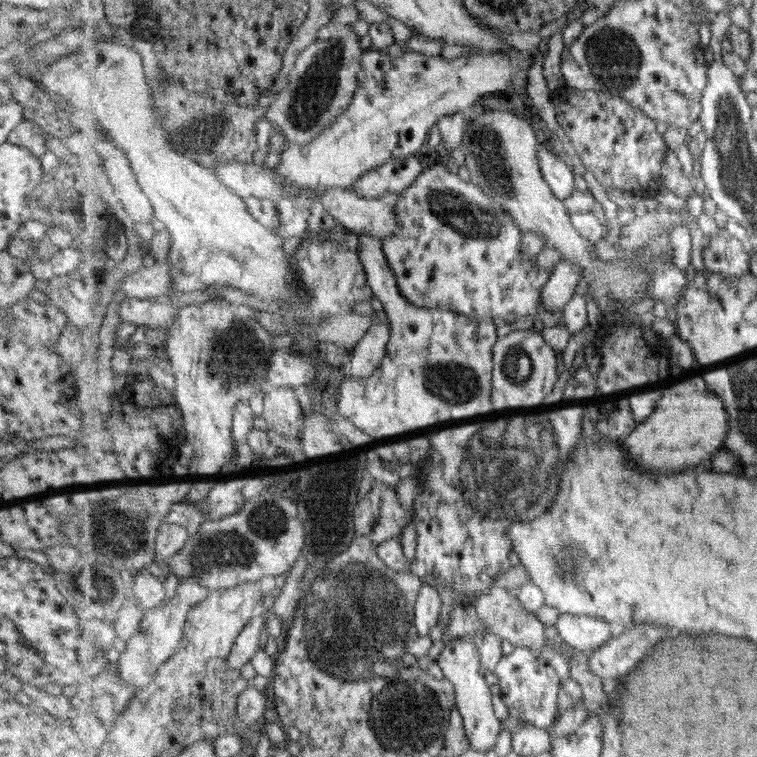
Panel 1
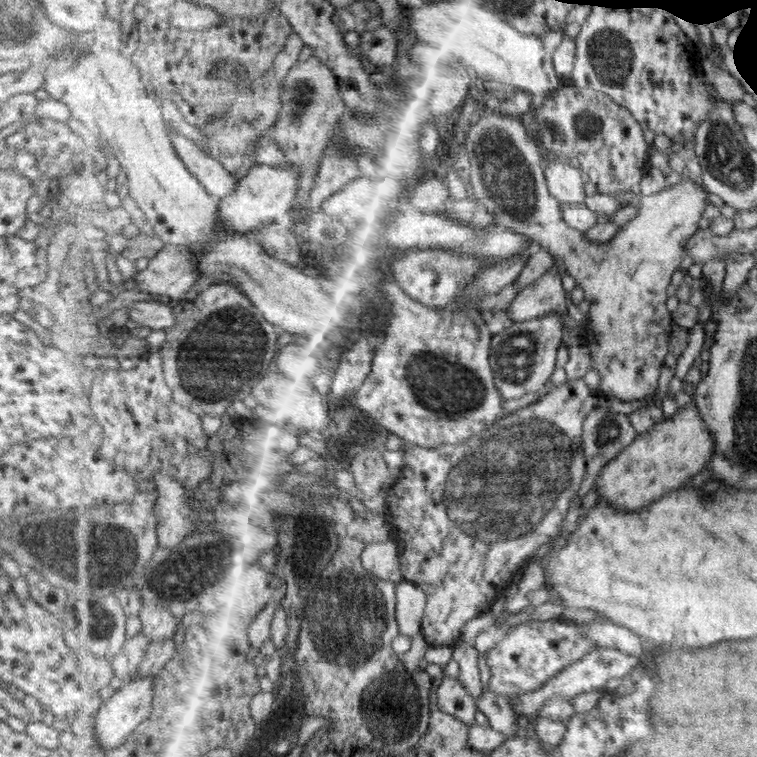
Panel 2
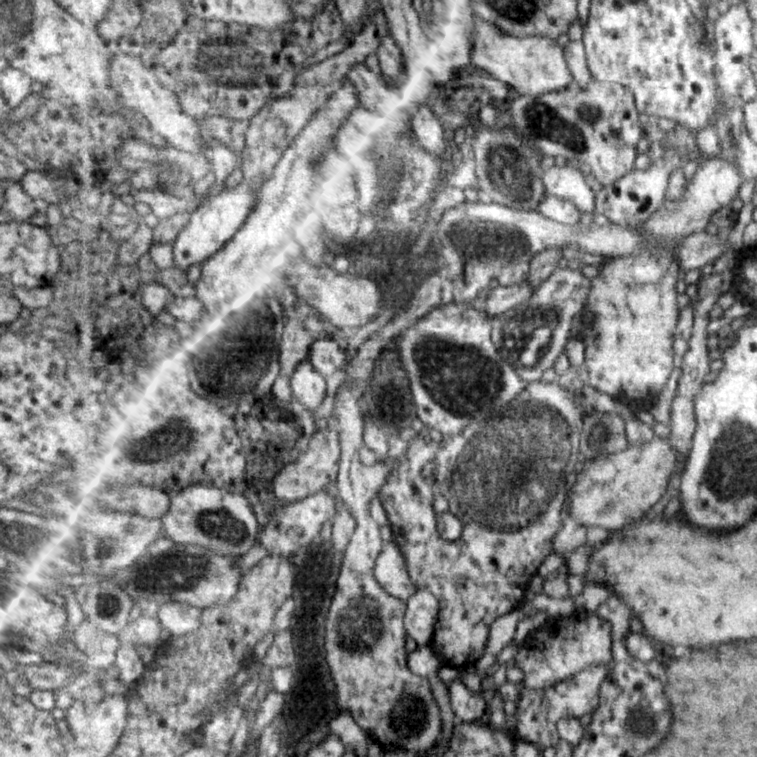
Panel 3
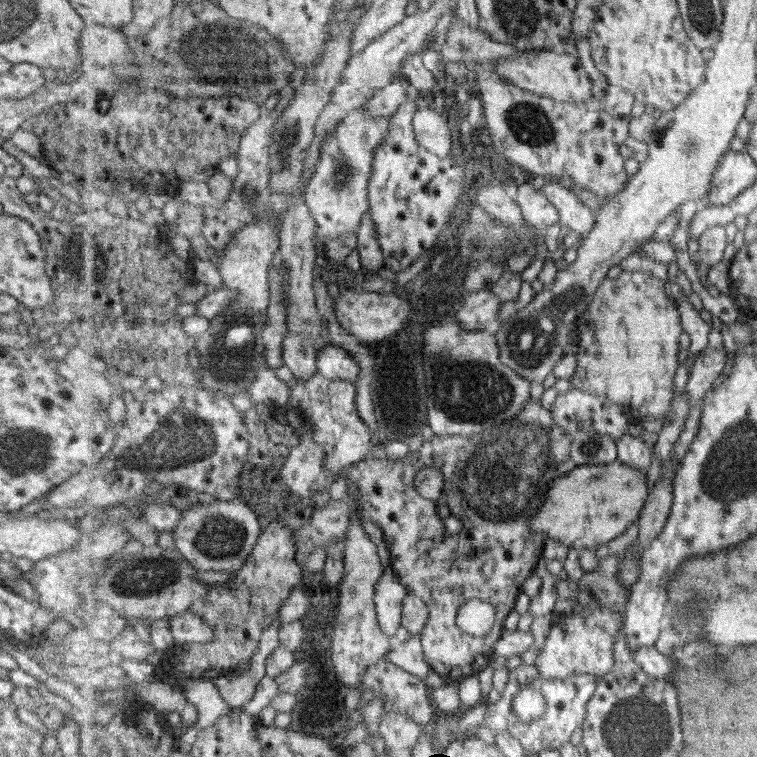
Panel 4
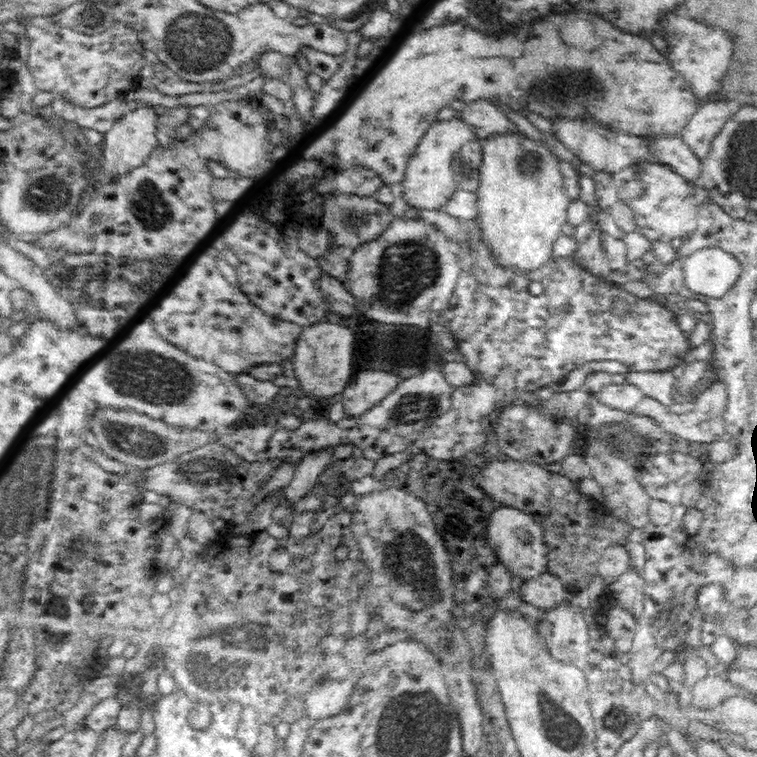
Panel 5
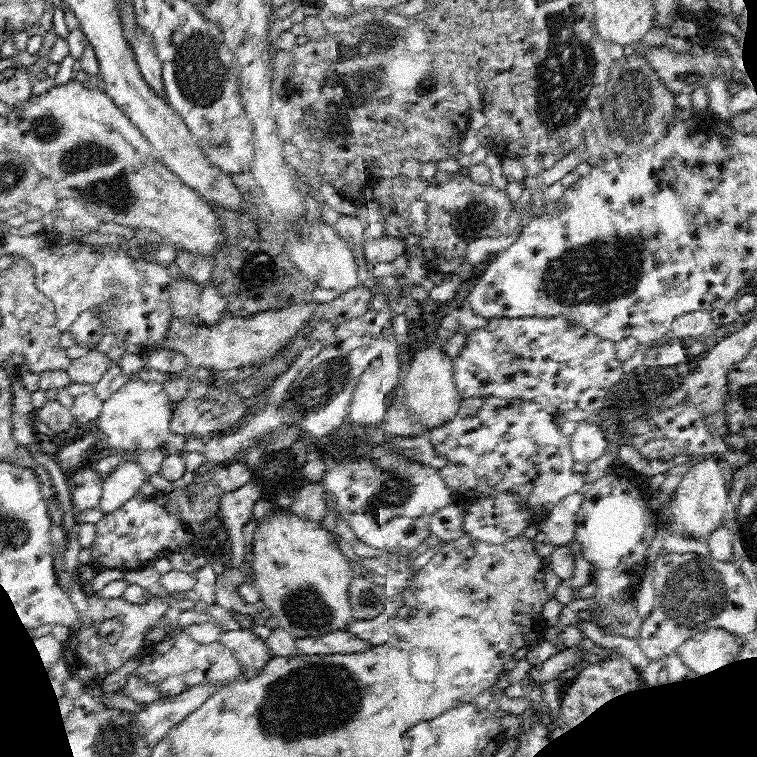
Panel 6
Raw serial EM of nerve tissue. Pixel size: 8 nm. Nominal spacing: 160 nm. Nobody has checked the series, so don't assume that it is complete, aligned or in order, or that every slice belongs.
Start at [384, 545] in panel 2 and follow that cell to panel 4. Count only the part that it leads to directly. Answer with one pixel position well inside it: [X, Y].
[390, 597]

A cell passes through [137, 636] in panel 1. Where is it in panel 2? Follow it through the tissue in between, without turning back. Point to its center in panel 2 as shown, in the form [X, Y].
[118, 717]

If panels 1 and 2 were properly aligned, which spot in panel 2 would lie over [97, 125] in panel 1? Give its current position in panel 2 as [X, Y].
[99, 137]

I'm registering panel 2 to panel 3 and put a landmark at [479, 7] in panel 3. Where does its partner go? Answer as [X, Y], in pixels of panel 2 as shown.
[482, 8]

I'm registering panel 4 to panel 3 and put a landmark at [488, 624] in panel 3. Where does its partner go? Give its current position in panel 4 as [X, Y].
[485, 628]

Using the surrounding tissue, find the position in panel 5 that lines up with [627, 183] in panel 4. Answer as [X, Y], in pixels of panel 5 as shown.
[226, 115]

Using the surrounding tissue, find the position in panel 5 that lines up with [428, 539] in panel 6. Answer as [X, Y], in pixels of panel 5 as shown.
[390, 194]

